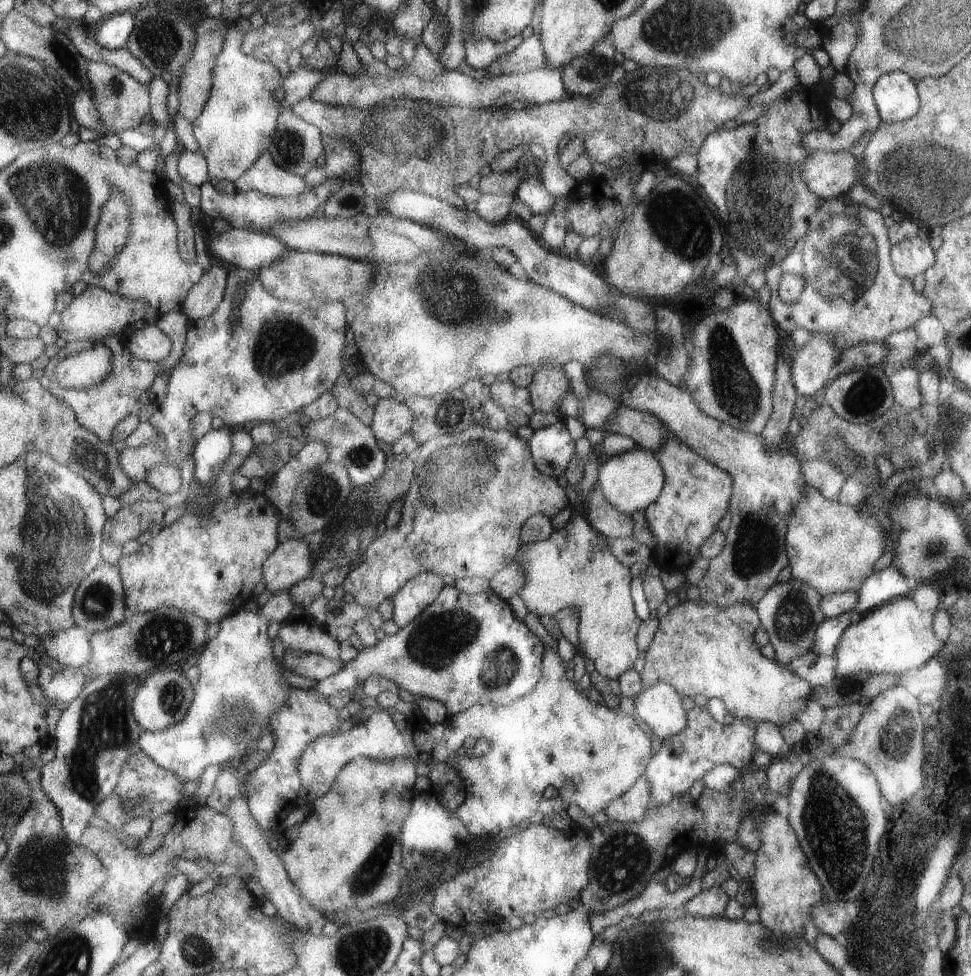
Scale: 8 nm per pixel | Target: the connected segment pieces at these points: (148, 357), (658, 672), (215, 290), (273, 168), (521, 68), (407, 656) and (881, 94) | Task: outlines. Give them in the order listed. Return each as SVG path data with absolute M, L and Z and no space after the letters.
M154 320L143 323L129 336L128 349L133 356L144 361L161 362L171 354L171 340L162 332Z
M699 601L679 602L678 606L658 618L658 625L647 650L640 657L637 666L641 688L649 688L655 683L667 683L679 696L693 697L695 694L707 699L719 699L734 718L748 718L769 721L775 726L790 723L795 714L803 712L812 687L805 679L784 669L785 665L774 659L765 658L753 642L753 631L760 626L758 614L747 603L735 603L720 609L715 603L701 604Z
M216 262L205 271L202 279L190 290L186 296L181 311L189 319L211 316L224 299L230 272Z
M269 152L263 153L263 156L233 184L236 190L258 190L272 197L300 195L313 188L304 175L282 169Z
M532 34L530 37L527 37L514 51L507 53L506 55L500 56L494 63L491 63L487 70L481 70L487 72L489 75L508 75L511 73L526 73L535 69L540 69L546 66L546 52L544 51L542 45L542 38L540 35Z
M452 584L446 585L442 590L442 594L439 595L438 598L435 599L425 611L423 611L423 614L419 616L417 620L414 620L413 623L400 629L392 636L385 636L385 638L375 644L374 647L363 649L354 659L346 662L343 665L342 670L338 670L333 676L327 677L326 679L320 681L317 680L316 685L309 690L314 690L316 693L324 695L325 697L335 696L335 694L339 694L339 692L343 692L343 690L353 694L356 688L359 685L363 685L366 680L371 678L371 676L382 676L396 682L401 688L406 689L409 693L415 696L415 698L432 698L441 701L445 706L447 706L451 715L456 715L479 703L482 705L491 703L494 705L505 706L514 703L516 700L522 699L525 695L529 695L543 678L543 661L545 654L546 646L543 644L543 640L541 640L537 634L533 634L533 632L529 630L529 626L525 624L525 621L521 622L521 620L515 616L515 612L513 612L513 608L511 608L511 604L509 604L507 599L501 598L499 594L495 594L492 590L468 595L467 593L461 592Z
M904 72L882 74L872 88L873 104L880 121L902 121L917 112L919 101L916 83Z

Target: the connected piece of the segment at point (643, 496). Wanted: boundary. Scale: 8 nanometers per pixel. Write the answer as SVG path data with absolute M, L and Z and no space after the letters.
M637 446L609 458L597 471L596 483L618 511L632 513L644 511L659 496L664 485L664 472L651 451Z

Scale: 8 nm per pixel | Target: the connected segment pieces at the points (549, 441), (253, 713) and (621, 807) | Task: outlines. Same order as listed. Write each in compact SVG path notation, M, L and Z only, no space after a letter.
M556 418L552 425L534 431L529 442L538 469L562 480L563 472L577 454L575 440L563 419Z
M280 591L264 597L256 609L239 609L235 614L226 616L219 622L219 630L214 639L206 642L205 648L197 662L200 677L196 682L196 689L192 707L185 718L173 726L160 731L142 731L138 743L140 750L165 770L171 771L182 783L188 783L201 778L207 766L234 765L245 754L255 750L259 736L269 732L270 721L282 707L290 702L292 686L283 674L281 662L275 658L273 639L269 638L269 624L273 621L281 622L282 618L289 618L291 610L299 606L288 591Z
M639 778L629 791L618 796L613 800L613 804L609 804L603 811L606 811L605 814L607 814L609 821L622 822L623 824L640 821L651 806L649 795L648 782Z

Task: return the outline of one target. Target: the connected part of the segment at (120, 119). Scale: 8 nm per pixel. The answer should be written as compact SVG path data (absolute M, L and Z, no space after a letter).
M90 61L87 78L94 86L93 100L107 134L118 135L127 129L143 128L143 116L151 110L150 88L130 73L103 61Z

